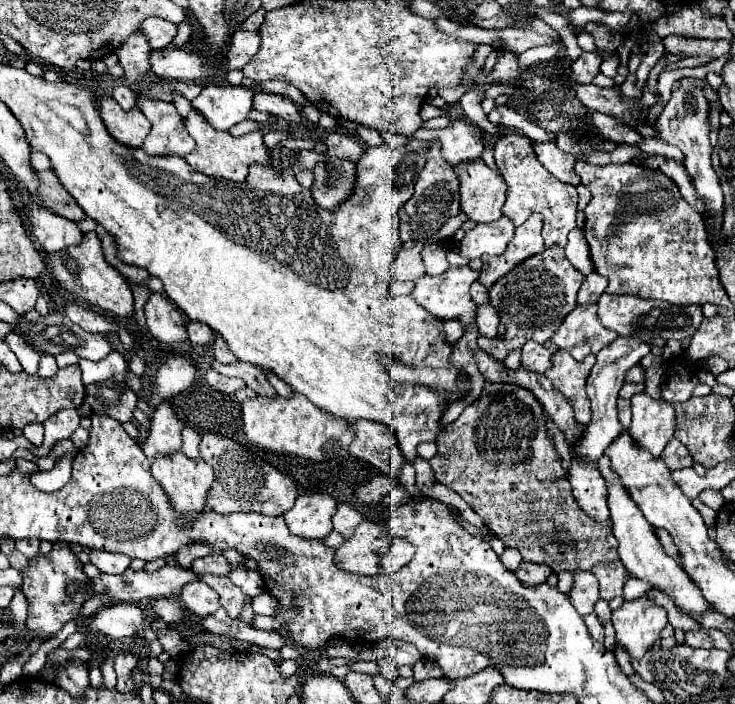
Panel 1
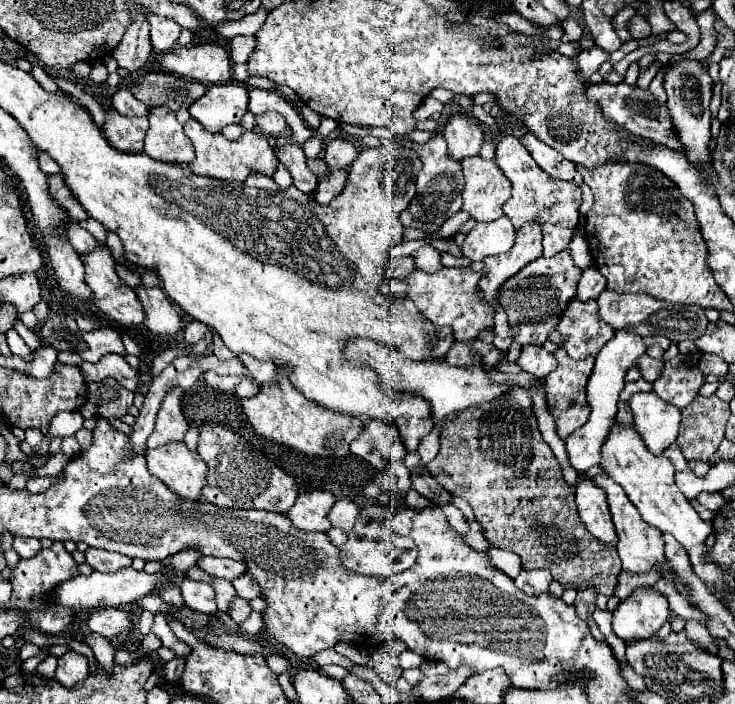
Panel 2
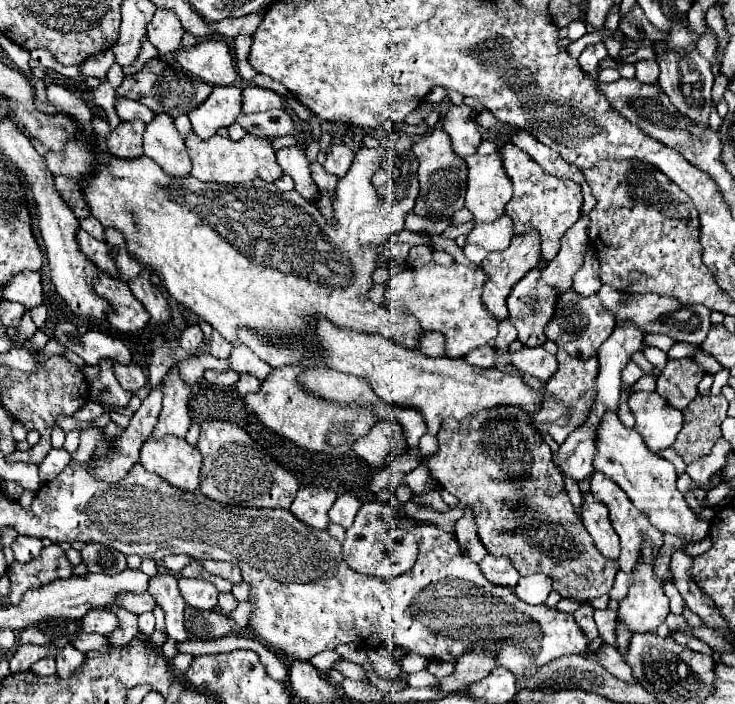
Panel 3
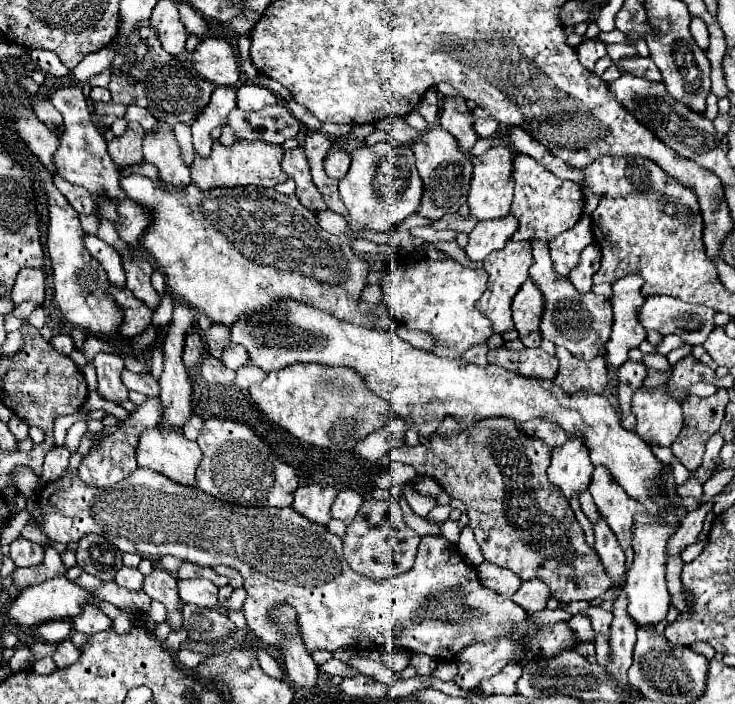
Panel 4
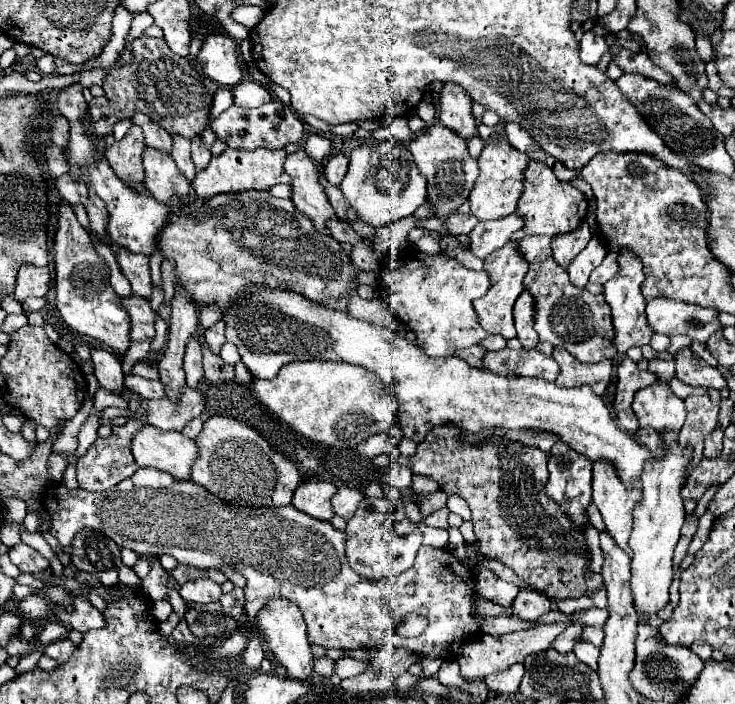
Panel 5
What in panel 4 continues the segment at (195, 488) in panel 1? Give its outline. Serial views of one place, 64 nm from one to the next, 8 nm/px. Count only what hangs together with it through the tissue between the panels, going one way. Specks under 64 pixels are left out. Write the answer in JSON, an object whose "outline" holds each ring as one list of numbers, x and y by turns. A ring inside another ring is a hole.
{"outline":[[152,428,152,430,148,430,148,434,142,434,142,438,138,440,136,458,138,458,138,466,150,468,158,474,164,474,166,478,170,478,176,484,196,486,196,468,202,460,202,452,200,452,198,444,184,438,184,434,168,432,168,430,164,432,164,430]]}

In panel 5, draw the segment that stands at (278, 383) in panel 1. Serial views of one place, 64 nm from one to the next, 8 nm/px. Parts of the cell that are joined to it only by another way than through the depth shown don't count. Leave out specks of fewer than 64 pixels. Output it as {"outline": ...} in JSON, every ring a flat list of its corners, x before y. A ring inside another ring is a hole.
{"outline":[[226,342,226,344,222,346,222,350,220,350,220,356,222,356,222,360,224,360,226,364,230,364,230,366,234,366,236,362,240,362,238,348,236,348,232,342]]}

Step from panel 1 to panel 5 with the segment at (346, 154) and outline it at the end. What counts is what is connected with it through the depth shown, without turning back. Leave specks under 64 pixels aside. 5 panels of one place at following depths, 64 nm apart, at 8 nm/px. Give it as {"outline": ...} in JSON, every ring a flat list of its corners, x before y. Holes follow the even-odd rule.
{"outline":[[334,154,330,156,330,160,324,164,324,174,332,184,340,184,342,178,346,176,348,170,348,158,344,154]]}

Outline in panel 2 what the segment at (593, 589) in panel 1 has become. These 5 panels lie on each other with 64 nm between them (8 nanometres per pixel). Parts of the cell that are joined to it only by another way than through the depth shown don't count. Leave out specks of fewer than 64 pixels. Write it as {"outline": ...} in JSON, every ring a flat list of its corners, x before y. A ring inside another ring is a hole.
{"outline":[[588,586,588,588,582,588,582,590,576,592,574,608,576,608,576,614,578,614,582,620,586,620,586,618,596,610,596,606,594,606,596,596,598,596,598,594,596,594,594,586]]}

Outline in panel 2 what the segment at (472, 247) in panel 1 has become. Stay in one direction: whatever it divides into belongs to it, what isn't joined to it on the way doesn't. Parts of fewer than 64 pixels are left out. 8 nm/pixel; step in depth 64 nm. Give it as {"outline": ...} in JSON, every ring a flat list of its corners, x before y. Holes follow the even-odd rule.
{"outline":[[502,216,494,222,476,224,462,244,462,256,470,260,482,260,486,256,498,256,510,250,514,242,514,226,510,218]]}

